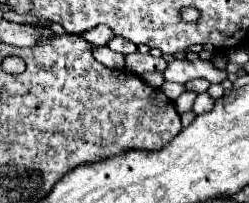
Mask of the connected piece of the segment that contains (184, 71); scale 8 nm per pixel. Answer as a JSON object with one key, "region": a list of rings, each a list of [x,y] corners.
{"region":[[[172,60],[164,70],[164,78],[180,84],[192,78],[206,78],[210,84],[220,84],[226,80],[226,72],[214,68],[210,60]]]}

